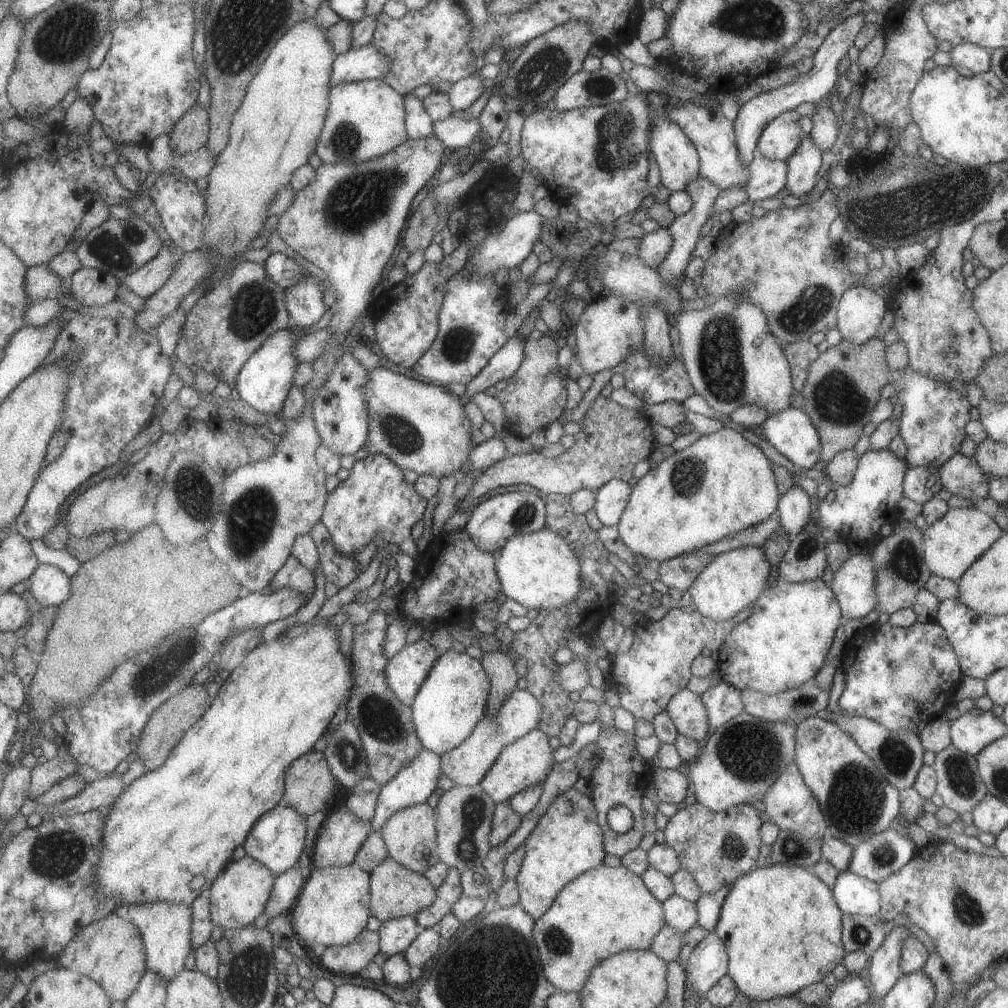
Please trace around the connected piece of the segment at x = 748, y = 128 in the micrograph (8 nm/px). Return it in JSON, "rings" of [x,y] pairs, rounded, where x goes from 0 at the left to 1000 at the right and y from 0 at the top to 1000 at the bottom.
{"rings":[[[851,12],[851,14],[845,14],[841,16],[839,20],[830,23],[827,29],[823,31],[823,34],[815,42],[814,46],[809,52],[807,56],[808,67],[802,71],[802,73],[795,73],[788,81],[776,84],[770,88],[764,88],[763,90],[753,92],[750,96],[740,101],[733,108],[730,119],[727,121],[730,134],[730,143],[732,146],[732,155],[734,161],[738,165],[748,159],[749,153],[752,151],[752,140],[754,139],[755,131],[757,127],[770,117],[774,115],[778,110],[789,108],[796,101],[813,101],[820,95],[827,87],[829,79],[831,79],[830,66],[836,58],[841,54],[843,46],[847,46],[847,41],[851,32],[857,28],[858,17],[861,12]]]}

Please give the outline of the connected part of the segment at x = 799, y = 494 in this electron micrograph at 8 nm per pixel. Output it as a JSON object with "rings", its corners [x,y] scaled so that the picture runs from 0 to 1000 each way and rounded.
{"rings":[[[789,480],[772,498],[772,510],[778,528],[789,533],[804,518],[806,496],[800,486]]]}

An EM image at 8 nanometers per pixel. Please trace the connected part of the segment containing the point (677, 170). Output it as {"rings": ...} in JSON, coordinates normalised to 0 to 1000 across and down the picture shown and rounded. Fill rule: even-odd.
{"rings":[[[645,90],[640,94],[648,108],[646,145],[647,153],[649,153],[649,157],[656,169],[656,182],[665,190],[680,189],[685,181],[688,181],[690,177],[694,176],[692,150],[688,144],[688,141],[679,133],[677,127],[661,115],[661,109],[659,109],[659,103],[657,103],[655,93]]]}

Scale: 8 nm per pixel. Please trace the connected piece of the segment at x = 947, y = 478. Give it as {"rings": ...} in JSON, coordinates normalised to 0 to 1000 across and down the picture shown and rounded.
{"rings":[[[950,448],[931,465],[937,484],[946,492],[959,494],[964,498],[972,494],[980,494],[982,476],[970,462],[967,452],[960,454],[954,448]]]}

